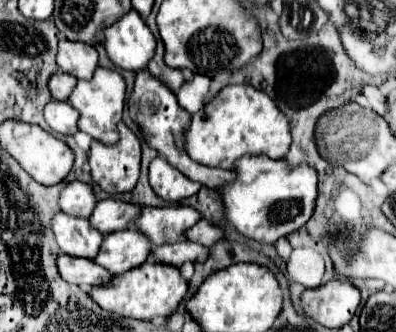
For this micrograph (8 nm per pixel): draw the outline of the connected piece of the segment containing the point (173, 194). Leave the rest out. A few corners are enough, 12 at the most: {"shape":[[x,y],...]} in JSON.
{"shape":[[163,157],[149,165],[157,197],[179,203],[201,185],[179,173]]}

